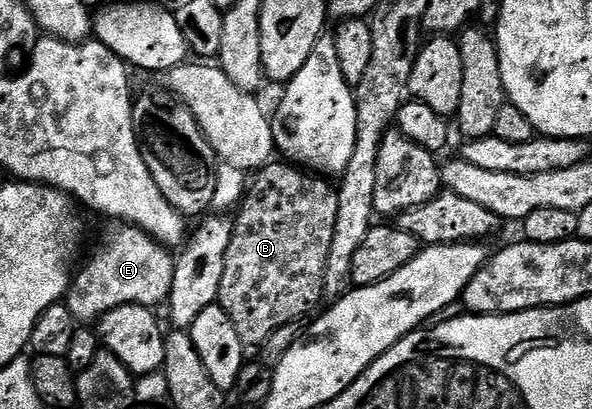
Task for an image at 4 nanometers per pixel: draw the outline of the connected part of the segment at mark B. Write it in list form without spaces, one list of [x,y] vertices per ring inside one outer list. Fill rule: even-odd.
[[[270,162],[266,164],[252,177],[245,199],[241,201],[236,209],[235,219],[233,220],[233,237],[231,238],[231,244],[227,246],[225,265],[223,266],[223,282],[219,282],[217,303],[221,305],[223,310],[227,310],[227,318],[231,318],[231,322],[235,322],[235,330],[239,333],[239,338],[246,346],[253,346],[253,344],[264,345],[275,330],[279,330],[280,327],[287,326],[288,323],[293,323],[296,320],[306,319],[309,316],[308,312],[317,303],[322,303],[323,274],[327,268],[327,254],[331,252],[331,238],[335,236],[335,217],[339,214],[337,188],[334,185],[329,185],[332,183],[328,179],[317,174],[310,174],[308,171],[302,170],[289,162],[277,163]]]

